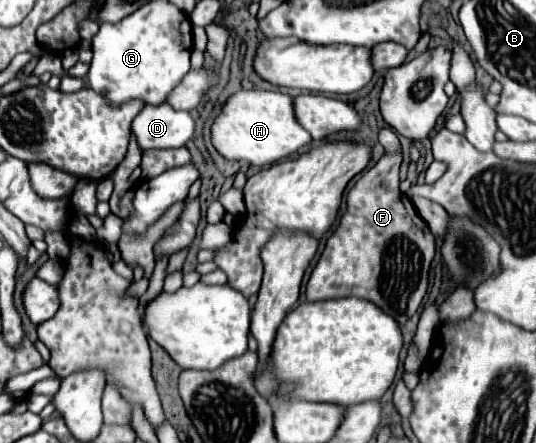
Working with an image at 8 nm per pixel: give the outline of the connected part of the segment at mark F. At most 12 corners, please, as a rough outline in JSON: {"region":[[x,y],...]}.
{"region":[[383,155],[309,277],[307,301],[369,299],[403,325],[435,239]]}

